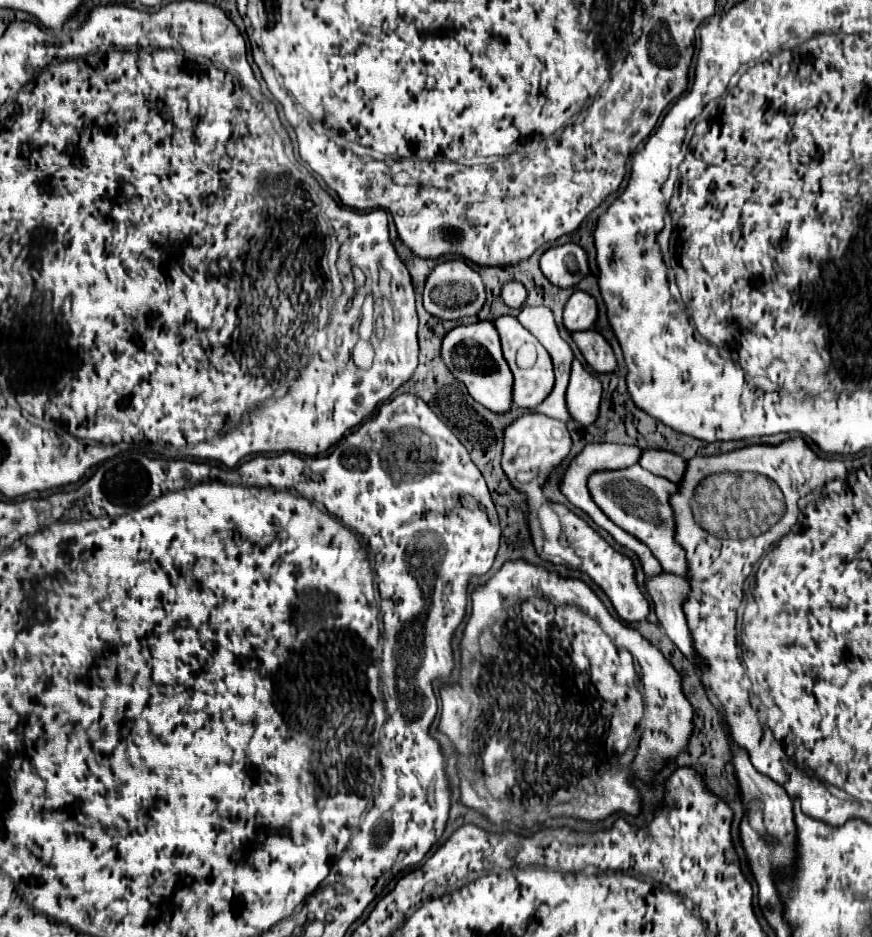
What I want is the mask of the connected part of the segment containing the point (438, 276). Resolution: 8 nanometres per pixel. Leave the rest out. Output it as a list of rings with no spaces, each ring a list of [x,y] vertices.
[[[459,258],[445,260],[437,264],[429,274],[423,290],[423,306],[429,314],[445,320],[457,320],[463,316],[477,314],[483,304],[485,304],[485,288],[483,288],[481,276],[475,270],[471,270],[463,260]]]

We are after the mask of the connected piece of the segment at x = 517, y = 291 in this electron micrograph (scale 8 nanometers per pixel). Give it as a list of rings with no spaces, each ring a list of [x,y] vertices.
[[[507,282],[501,290],[501,298],[509,308],[521,308],[527,298],[527,290],[519,282]]]

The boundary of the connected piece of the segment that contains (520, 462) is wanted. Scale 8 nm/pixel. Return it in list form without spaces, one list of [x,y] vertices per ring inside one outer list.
[[[523,414],[503,430],[503,458],[501,468],[507,474],[511,486],[517,486],[517,474],[529,472],[537,476],[547,476],[553,466],[557,466],[571,450],[571,436],[565,428],[565,422],[547,418],[543,414]]]

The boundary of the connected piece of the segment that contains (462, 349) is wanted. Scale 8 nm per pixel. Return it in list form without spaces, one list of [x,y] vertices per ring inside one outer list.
[[[475,322],[469,326],[455,326],[441,342],[441,358],[445,366],[455,372],[455,378],[463,382],[469,394],[493,412],[511,410],[511,384],[513,374],[501,354],[497,330],[491,322]]]

